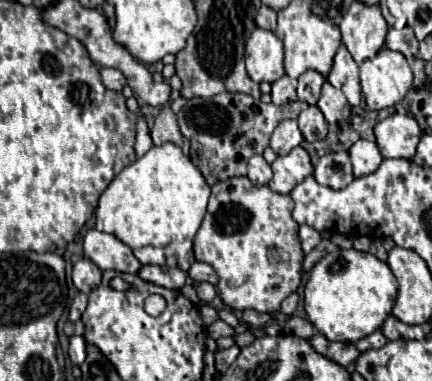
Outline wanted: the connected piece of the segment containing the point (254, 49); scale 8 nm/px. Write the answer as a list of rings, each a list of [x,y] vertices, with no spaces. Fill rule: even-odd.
[[[255,28],[245,46],[245,64],[253,82],[275,82],[285,74],[283,42],[263,28]]]

